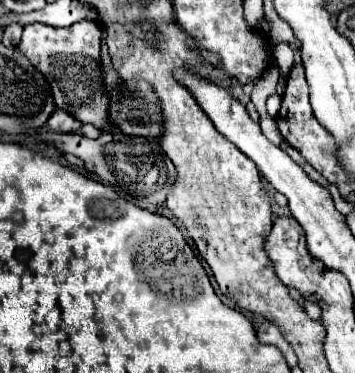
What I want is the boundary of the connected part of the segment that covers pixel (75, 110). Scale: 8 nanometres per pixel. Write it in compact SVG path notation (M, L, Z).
M78 21L70 27L52 27L44 23L24 25L18 51L46 77L50 83L56 109L66 111L80 123L90 123L100 131L112 131L110 123L110 99L104 89L102 79L102 59L100 59L102 31L94 21Z

